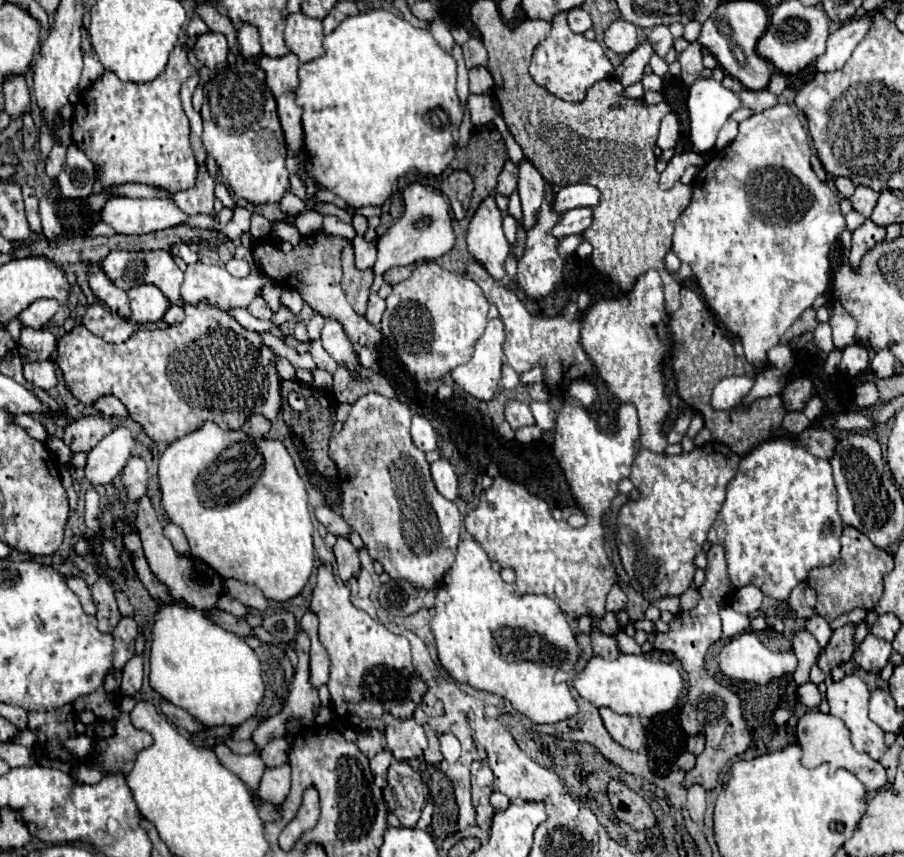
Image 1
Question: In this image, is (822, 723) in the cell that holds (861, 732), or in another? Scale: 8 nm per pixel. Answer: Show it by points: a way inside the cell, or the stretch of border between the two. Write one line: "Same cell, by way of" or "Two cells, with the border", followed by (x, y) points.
Two cells, with the border (830, 713), (832, 716), (843, 720), (843, 725), (846, 725), (851, 732), (852, 744), (858, 752), (866, 753), (870, 758), (880, 761)

